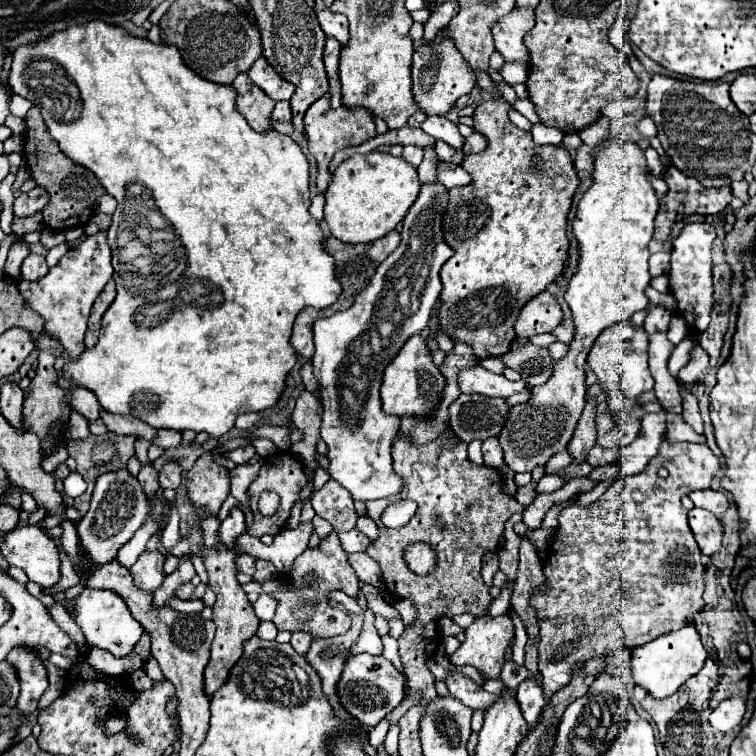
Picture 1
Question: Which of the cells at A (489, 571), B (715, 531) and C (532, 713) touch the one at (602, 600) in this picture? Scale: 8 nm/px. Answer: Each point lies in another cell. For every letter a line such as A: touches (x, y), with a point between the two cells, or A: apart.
A: apart
B: touches (693, 533)
C: touches (543, 695)

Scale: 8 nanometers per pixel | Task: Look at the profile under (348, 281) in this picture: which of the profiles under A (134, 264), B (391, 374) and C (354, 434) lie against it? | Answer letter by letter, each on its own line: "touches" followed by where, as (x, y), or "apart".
A: touches (335, 268)
B: apart
C: touches (374, 272)

